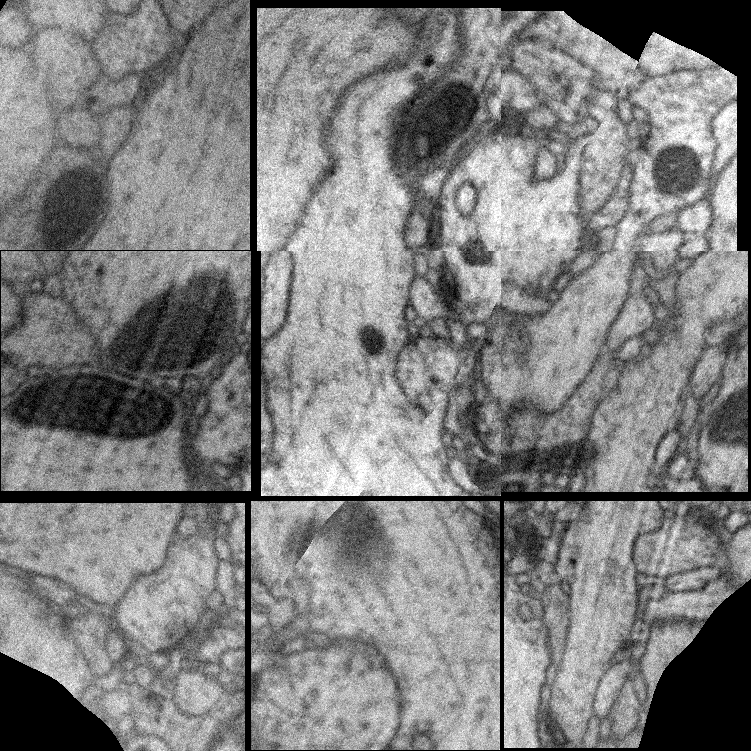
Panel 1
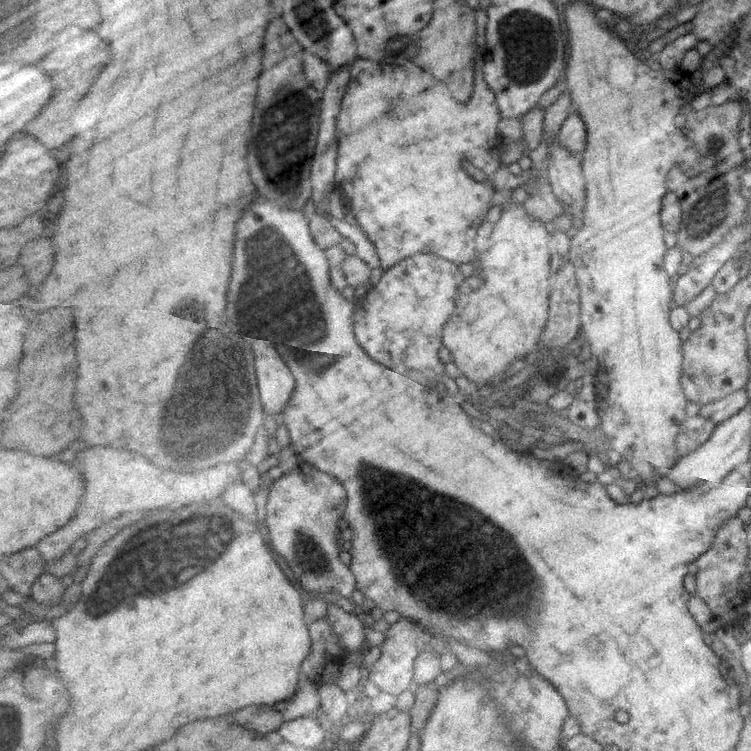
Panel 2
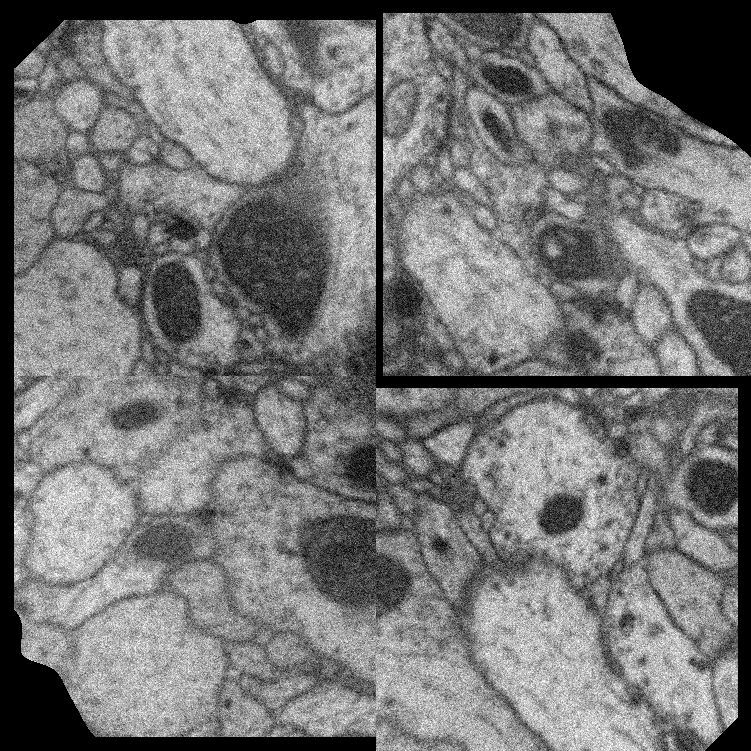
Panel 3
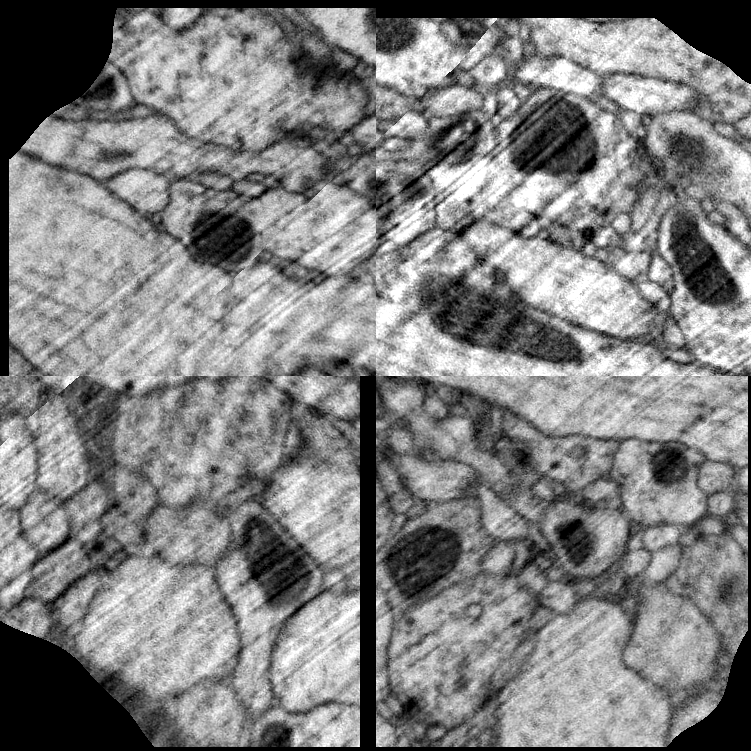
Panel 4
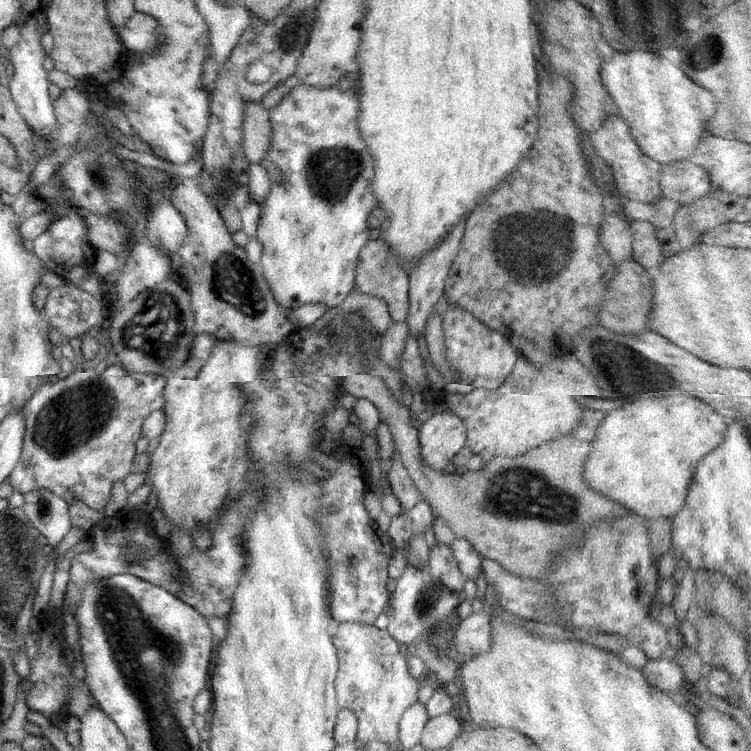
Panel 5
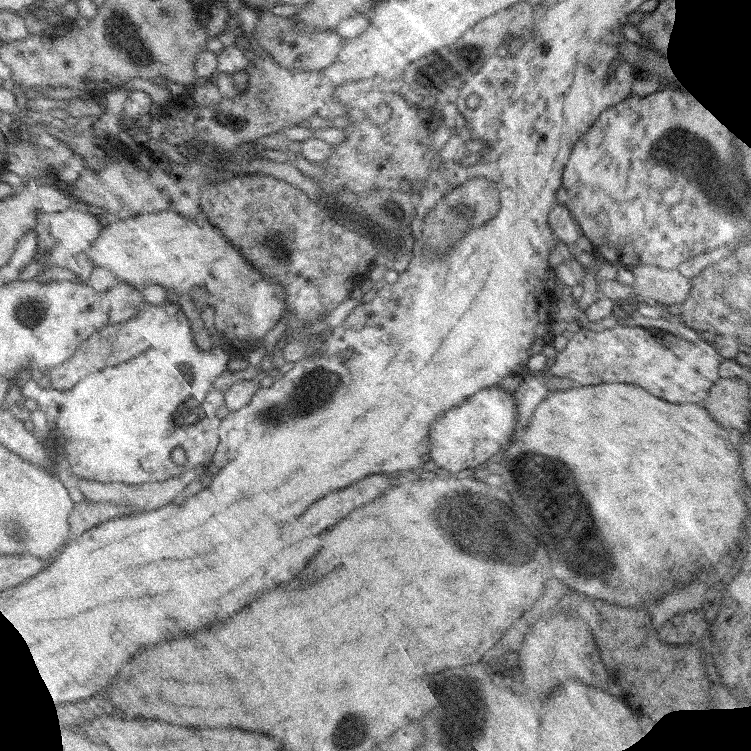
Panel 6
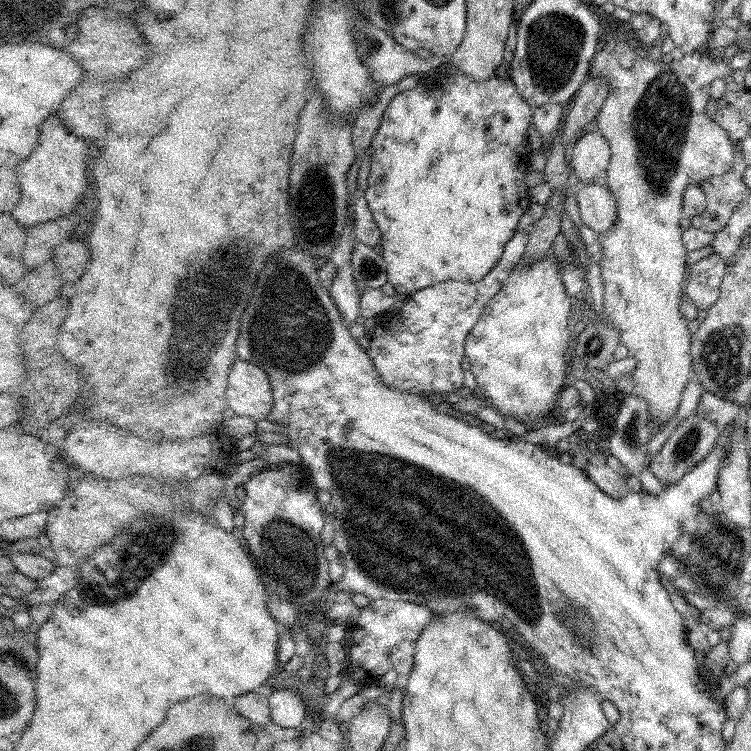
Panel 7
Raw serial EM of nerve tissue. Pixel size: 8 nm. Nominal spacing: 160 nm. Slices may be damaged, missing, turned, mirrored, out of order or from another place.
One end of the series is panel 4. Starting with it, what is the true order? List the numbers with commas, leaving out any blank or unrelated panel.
4, 5, 3, 7, 2, 1, 6

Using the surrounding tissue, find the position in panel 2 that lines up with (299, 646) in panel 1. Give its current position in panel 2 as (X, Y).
(455, 662)

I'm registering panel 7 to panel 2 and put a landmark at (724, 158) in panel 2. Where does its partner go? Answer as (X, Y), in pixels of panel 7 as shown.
(738, 144)

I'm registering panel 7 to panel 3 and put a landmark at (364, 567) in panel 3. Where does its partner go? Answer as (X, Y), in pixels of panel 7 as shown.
(210, 272)

